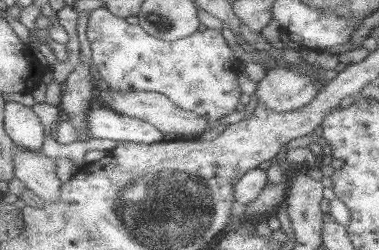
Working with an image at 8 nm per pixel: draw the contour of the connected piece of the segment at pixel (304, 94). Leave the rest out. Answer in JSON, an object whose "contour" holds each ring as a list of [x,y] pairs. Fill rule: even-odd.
{"contour":[[[277,66],[258,83],[259,102],[276,112],[295,111],[307,107],[319,94],[316,84],[300,72]]]}

